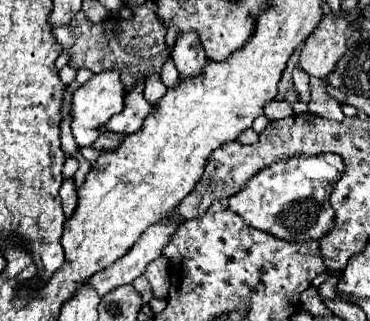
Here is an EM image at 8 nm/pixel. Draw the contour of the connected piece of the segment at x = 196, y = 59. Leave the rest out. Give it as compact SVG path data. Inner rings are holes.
M193 33L177 37L171 59L175 61L175 65L183 77L203 75L205 65L207 65L205 51L203 51L201 43L197 41L197 35L193 35Z

